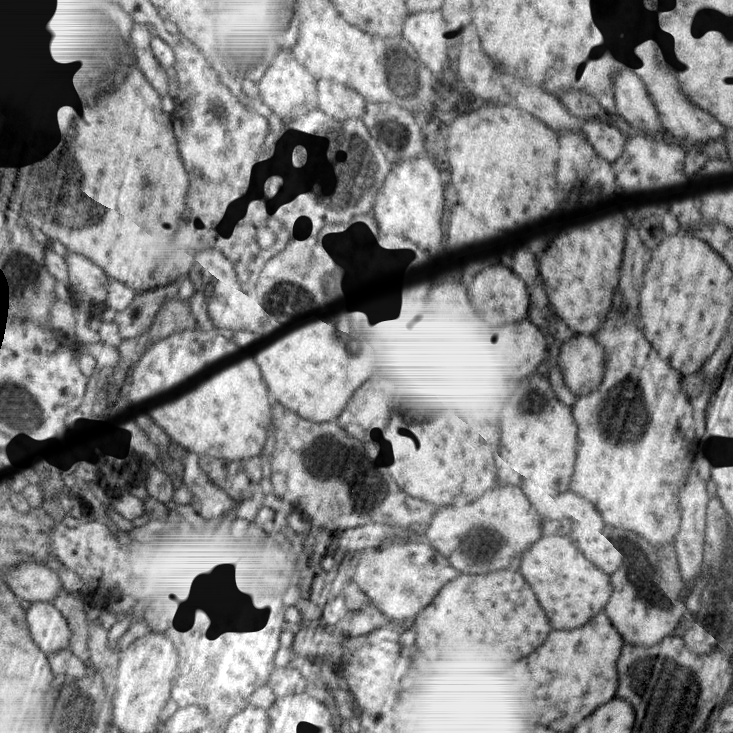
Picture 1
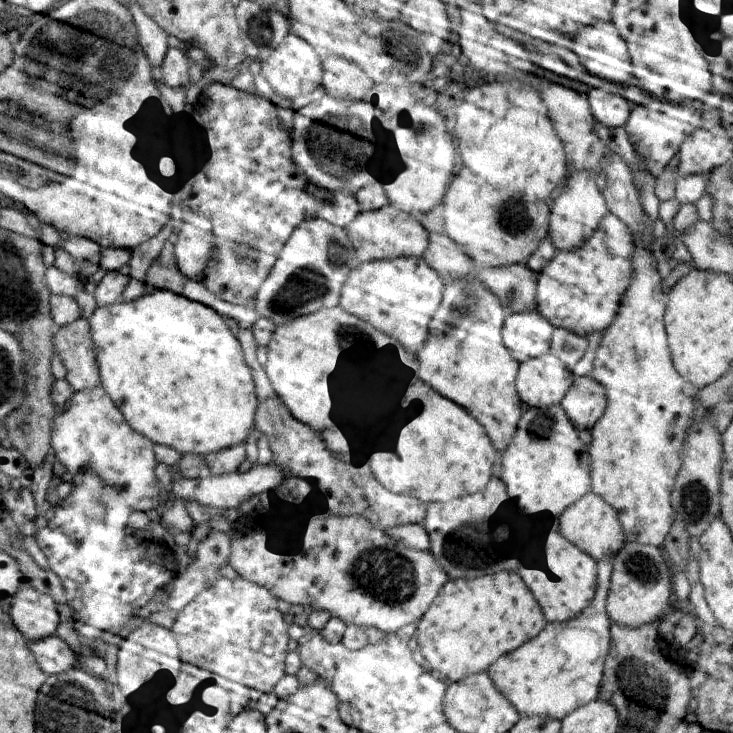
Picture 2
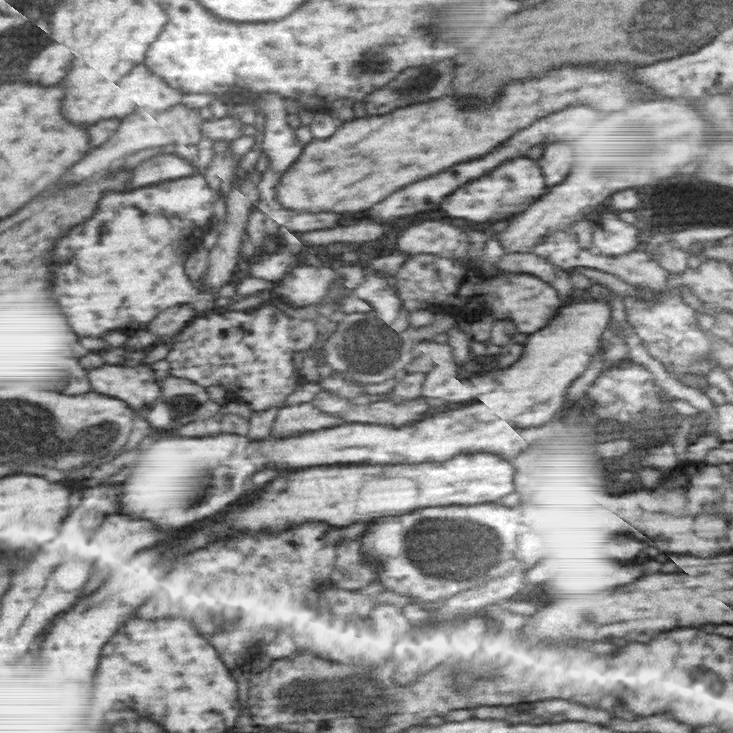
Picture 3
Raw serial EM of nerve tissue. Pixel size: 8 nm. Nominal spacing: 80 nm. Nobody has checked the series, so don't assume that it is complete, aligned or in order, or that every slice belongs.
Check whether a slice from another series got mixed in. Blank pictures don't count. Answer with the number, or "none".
3

